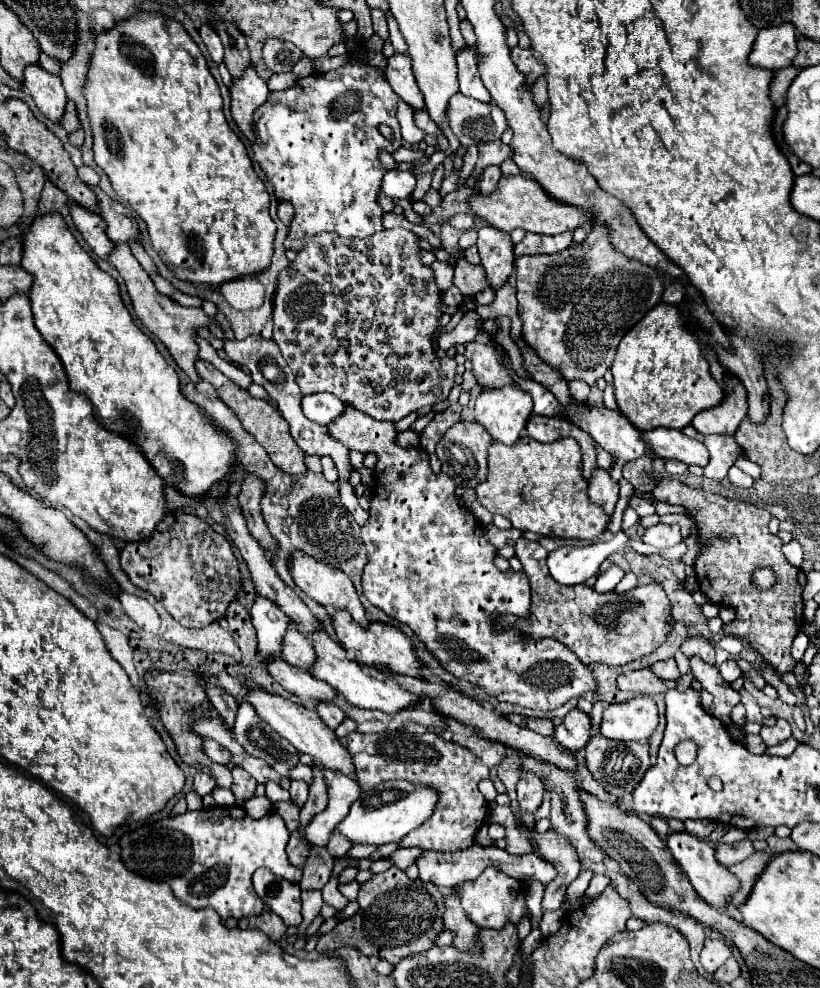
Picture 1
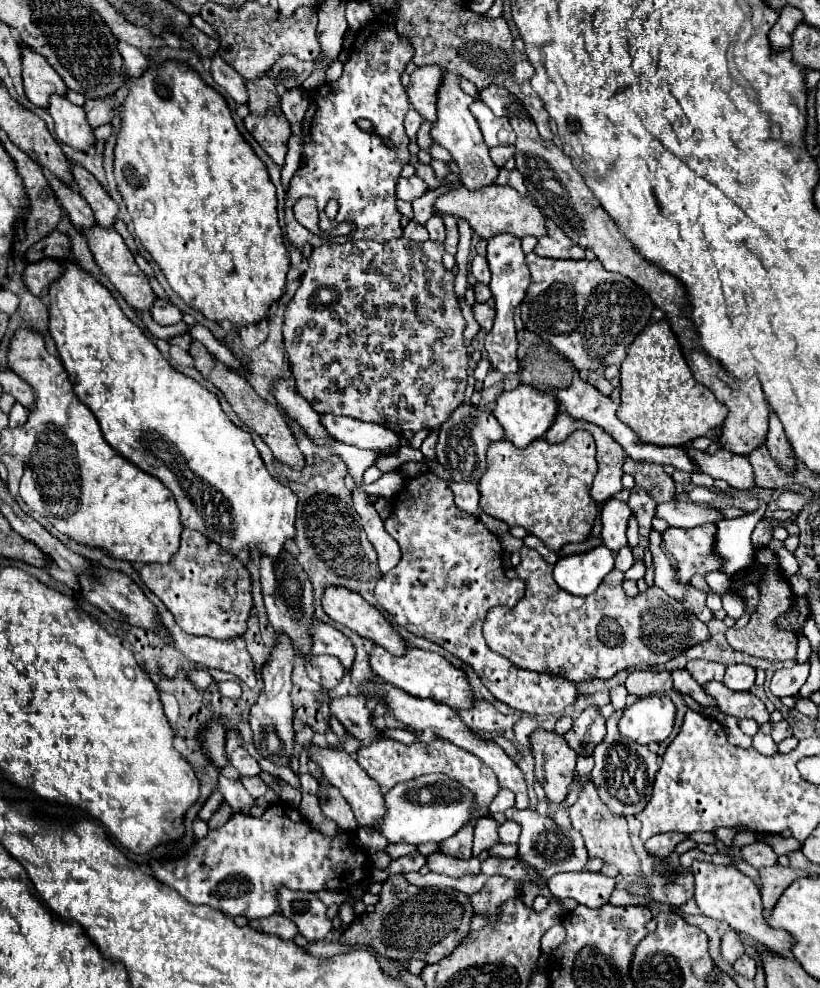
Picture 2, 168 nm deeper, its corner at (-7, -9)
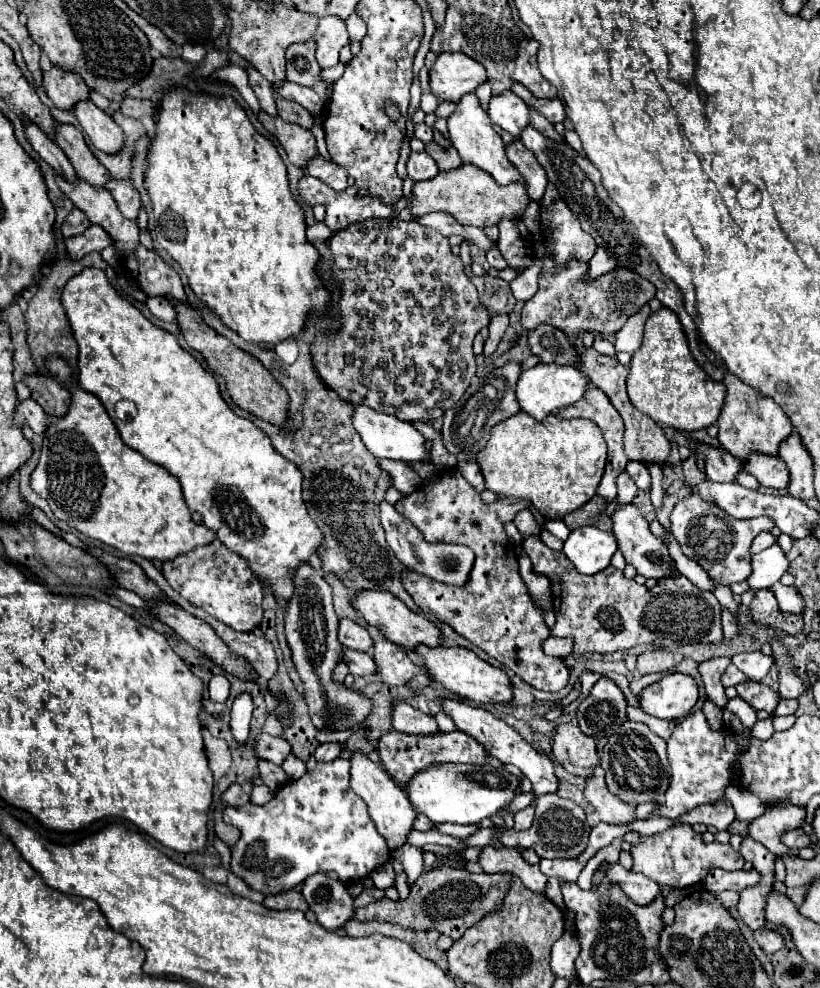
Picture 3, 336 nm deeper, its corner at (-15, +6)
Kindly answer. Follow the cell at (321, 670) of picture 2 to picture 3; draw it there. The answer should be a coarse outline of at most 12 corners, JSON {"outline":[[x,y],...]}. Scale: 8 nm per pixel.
{"outline":[[345,648],[341,660],[349,674],[375,674],[375,662],[365,652]]}

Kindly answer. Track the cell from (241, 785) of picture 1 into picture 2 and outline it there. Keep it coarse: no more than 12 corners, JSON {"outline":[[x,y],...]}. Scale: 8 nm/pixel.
{"outline":[[241,777],[255,799],[263,797],[267,785],[261,777]]}

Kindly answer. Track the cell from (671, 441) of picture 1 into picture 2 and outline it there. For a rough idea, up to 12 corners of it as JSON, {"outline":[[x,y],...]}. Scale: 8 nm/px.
{"outline":[[717,451],[691,455],[703,463],[703,473],[723,479],[733,489],[757,487],[747,457]]}

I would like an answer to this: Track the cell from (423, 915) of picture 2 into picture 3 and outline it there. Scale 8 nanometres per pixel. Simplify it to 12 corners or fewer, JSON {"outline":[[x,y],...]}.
{"outline":[[441,866],[409,898],[353,918],[459,940],[501,908],[511,874]]}

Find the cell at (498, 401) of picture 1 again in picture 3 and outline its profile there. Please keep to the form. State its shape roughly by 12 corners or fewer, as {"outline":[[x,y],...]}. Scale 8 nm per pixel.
{"outline":[[573,366],[521,372],[521,410],[543,422],[575,404],[585,378]]}

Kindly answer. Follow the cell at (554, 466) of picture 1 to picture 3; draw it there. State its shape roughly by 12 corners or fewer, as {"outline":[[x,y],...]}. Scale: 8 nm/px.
{"outline":[[525,412],[477,454],[487,490],[561,520],[595,496],[607,446],[587,418]]}

